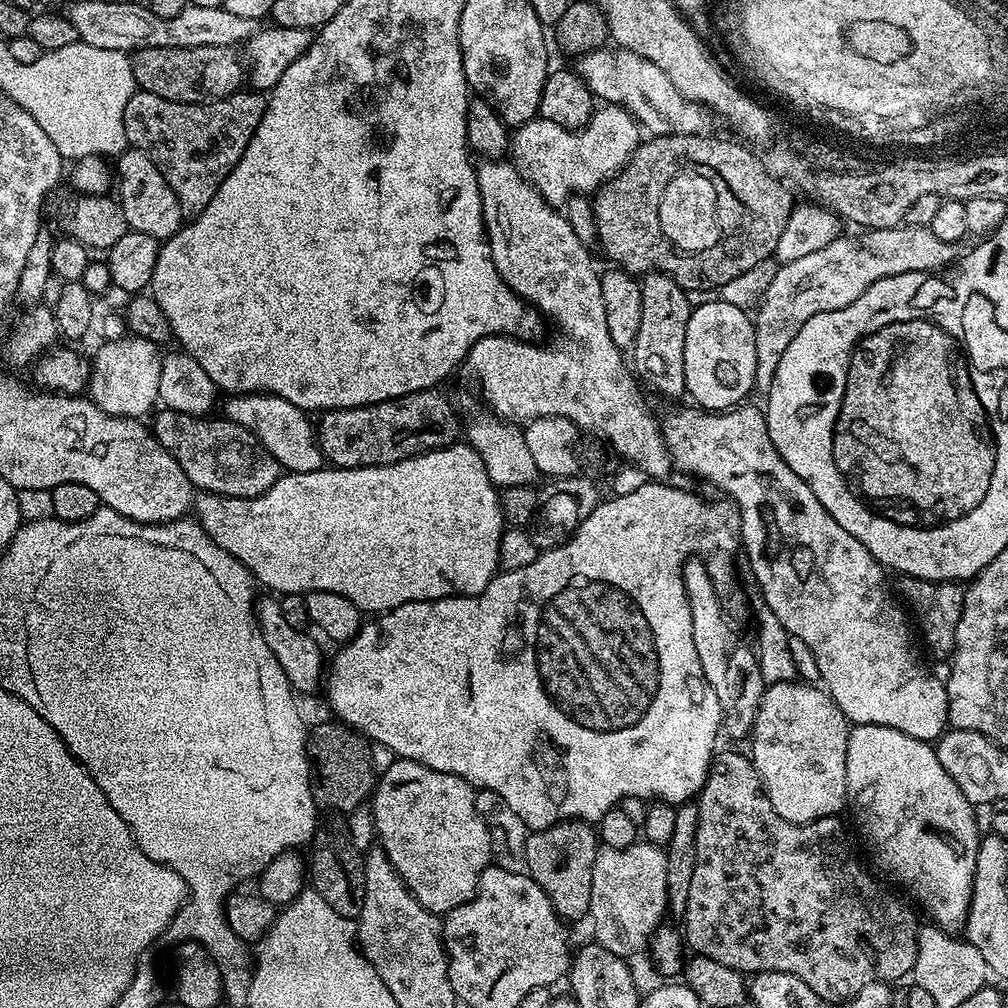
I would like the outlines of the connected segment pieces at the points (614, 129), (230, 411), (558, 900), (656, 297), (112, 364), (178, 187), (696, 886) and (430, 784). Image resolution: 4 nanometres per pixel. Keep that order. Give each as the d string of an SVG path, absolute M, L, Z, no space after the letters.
M618 104L597 107L592 119L580 131L537 118L515 129L510 140L510 160L520 175L549 202L555 201L555 196L592 194L629 167L633 154L642 143L640 132L642 128L636 117Z
M232 394L227 397L223 415L244 428L250 428L260 444L276 457L281 469L288 472L317 472L325 467L320 441L304 409L286 402L284 398L267 394Z
M564 820L549 828L533 831L526 842L524 867L550 898L554 910L565 922L585 919L590 906L590 882L594 882L594 858L598 851L598 832L583 820Z
M651 271L641 277L642 317L632 347L633 367L658 392L681 396L686 392L684 374L684 342L692 311L687 289L677 283L671 273Z
M131 334L125 335L123 339L109 340L102 344L96 357L91 357L90 360L91 400L111 416L147 417L157 407L160 399L161 349L154 342Z
M241 90L233 96L221 100L211 100L209 104L179 104L170 102L170 98L158 98L158 94L135 91L130 102L126 102L124 111L124 129L129 145L142 148L158 166L158 170L166 178L170 190L178 198L185 218L195 218L210 206L214 194L218 194L218 186L234 170L236 163L242 158L250 138L254 138L254 130L258 130L258 122L262 122L268 102L263 91Z
M717 751L708 768L704 786L698 793L698 832L696 834L694 878L690 878L690 894L682 913L682 919L684 919L682 935L687 947L695 955L714 959L715 962L732 967L743 974L758 972L794 974L794 978L802 978L802 982L806 982L806 986L810 986L810 990L814 990L814 994L818 994L823 1000L829 1002L851 1001L852 996L858 994L858 990L862 990L862 986L866 986L866 982L871 980L903 981L915 966L918 921L916 922L916 916L912 913L913 905L899 900L894 893L887 892L884 888L876 888L875 882L868 877L867 870L860 865L859 858L852 853L848 832L844 829L844 824L840 819L839 815L834 815L823 816L810 821L809 824L786 822L786 818L782 818L774 810L774 806L770 806L770 798L764 793L764 783L760 780L758 770L751 759L745 753L743 756L740 752Z
M396 758L393 761L385 772L379 773L370 797L379 843L417 902L426 910L447 914L472 900L479 889L480 876L494 860L492 835L476 809L477 789L454 774L430 770L430 766L422 766L413 760Z

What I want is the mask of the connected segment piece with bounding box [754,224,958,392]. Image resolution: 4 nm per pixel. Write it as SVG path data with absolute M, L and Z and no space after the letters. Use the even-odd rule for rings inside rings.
M922 224L869 229L864 236L852 240L840 234L822 250L779 265L770 286L763 292L757 309L759 312L754 316L757 358L755 389L757 391L766 392L772 387L782 354L810 318L830 310L844 309L850 302L856 301L870 285L882 278L894 277L902 273L938 272L951 265L958 256L957 245L954 242L942 241L932 233L931 227Z

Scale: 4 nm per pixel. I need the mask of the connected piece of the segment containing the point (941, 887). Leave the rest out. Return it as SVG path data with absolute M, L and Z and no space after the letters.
M877 724L855 725L848 733L846 782L848 783L847 803L850 808L852 804L852 812L856 815L857 822L860 823L860 832L864 835L865 842L872 847L872 856L876 859L877 866L890 879L897 880L906 891L913 892L916 895L917 901L915 900L915 903L917 905L920 903L932 915L930 920L933 925L945 930L963 929L968 923L968 907L972 904L972 879L976 873L976 859L978 858L978 850L982 839L982 828L980 832L979 826L976 825L977 809L968 801L966 794L962 794L958 782L954 782L954 778L950 778L950 774L946 774L946 770L942 770L942 762L938 762L935 747L931 743L902 734L896 728L887 728Z

